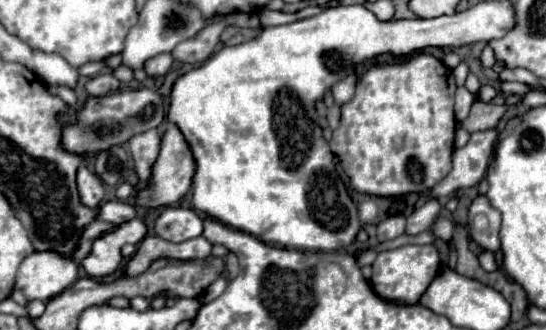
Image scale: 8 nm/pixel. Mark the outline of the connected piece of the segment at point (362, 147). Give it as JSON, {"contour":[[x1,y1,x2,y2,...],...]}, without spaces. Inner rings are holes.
{"contour":[[413,53,401,63,373,65,357,83,355,97,341,107,341,125,333,131,331,149,341,159,341,167,359,193,377,197,397,197,423,193,437,185,451,171,455,137,455,79,451,71,431,55]]}

